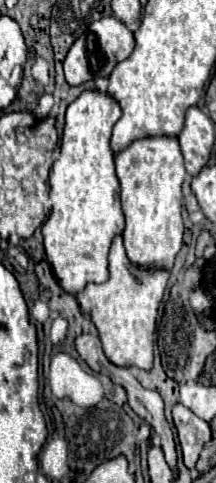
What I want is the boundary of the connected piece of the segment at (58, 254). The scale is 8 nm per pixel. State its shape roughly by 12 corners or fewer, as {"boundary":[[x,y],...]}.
{"boundary":[[84,90],[50,170],[48,262],[70,294],[106,282],[124,230],[118,102]]}

